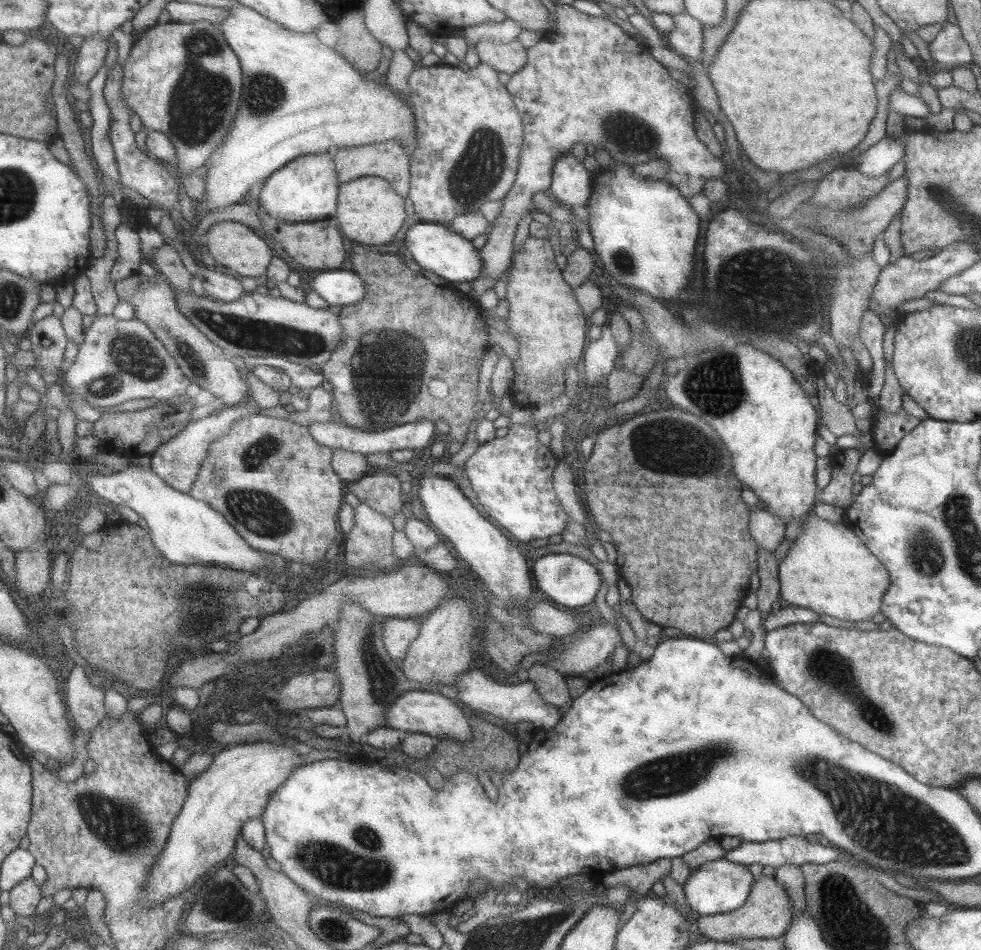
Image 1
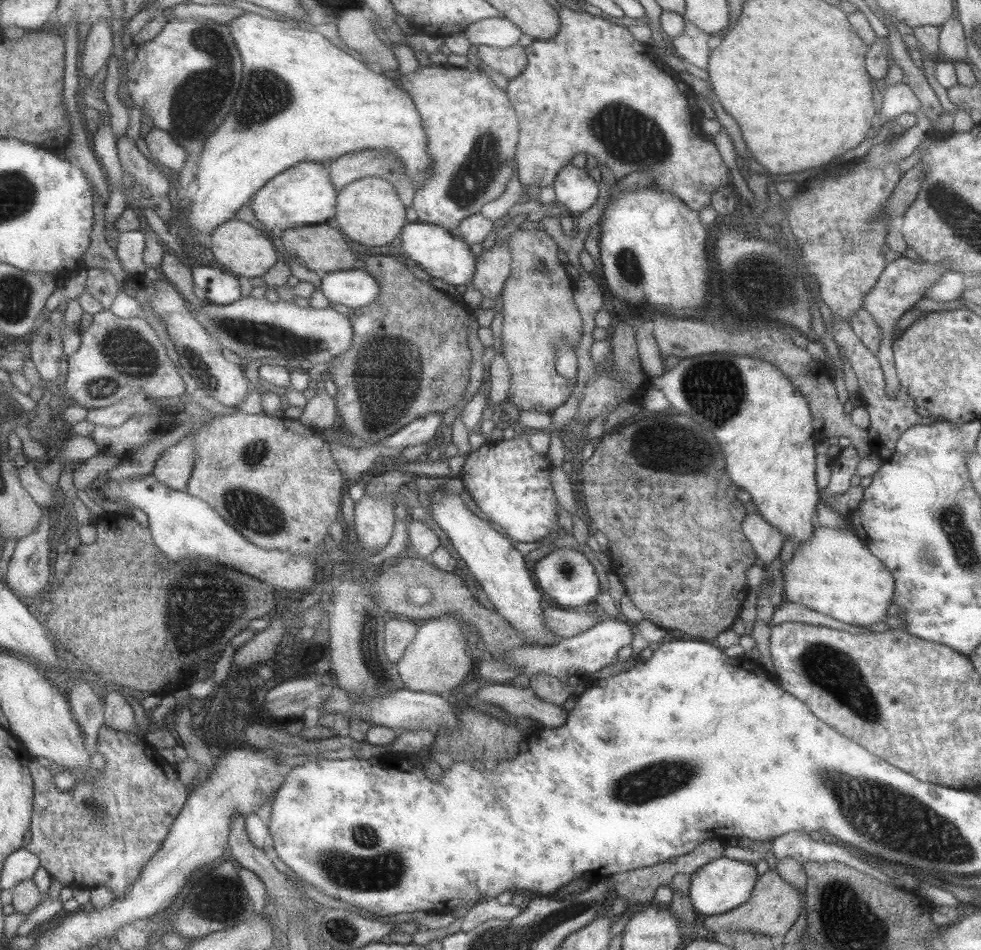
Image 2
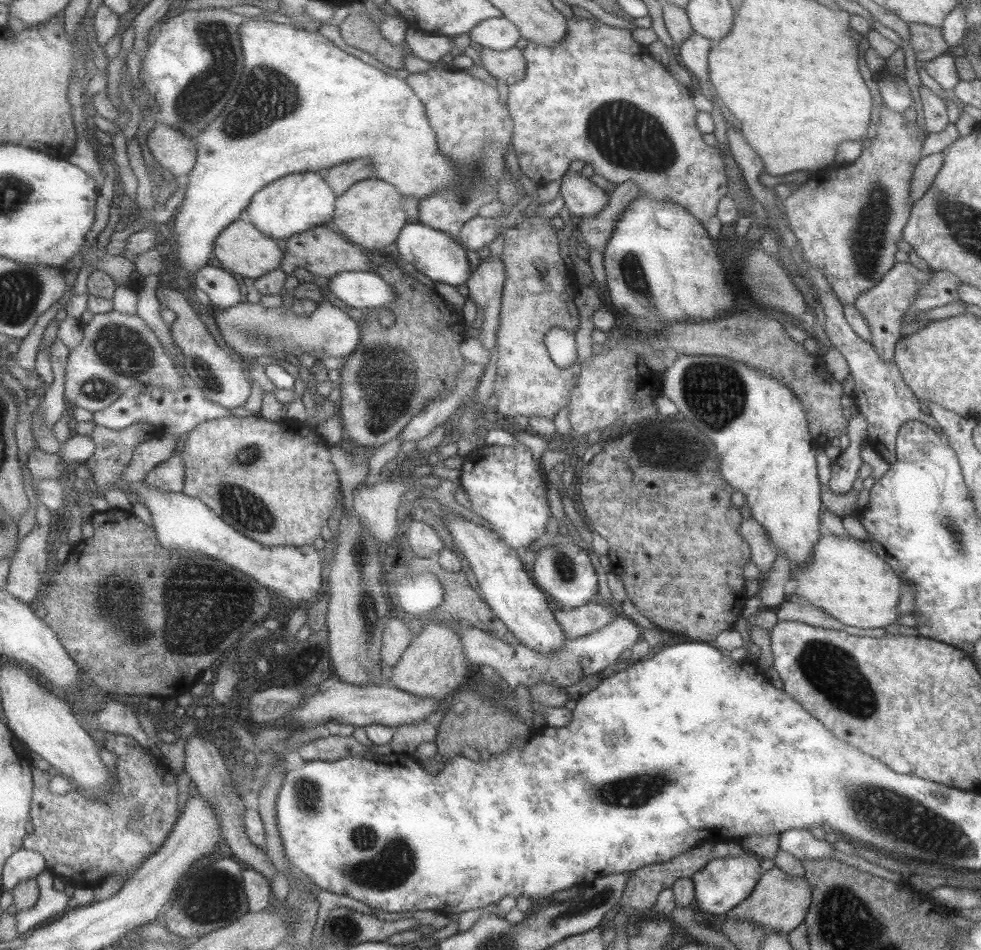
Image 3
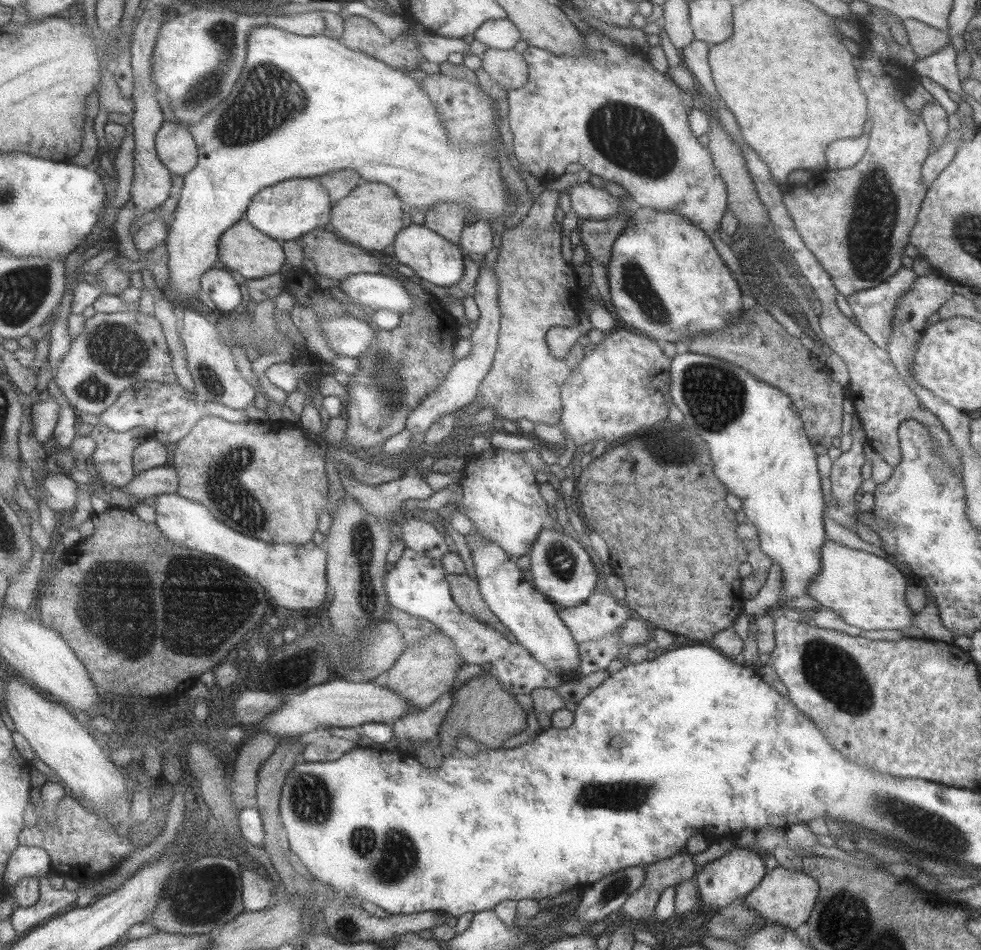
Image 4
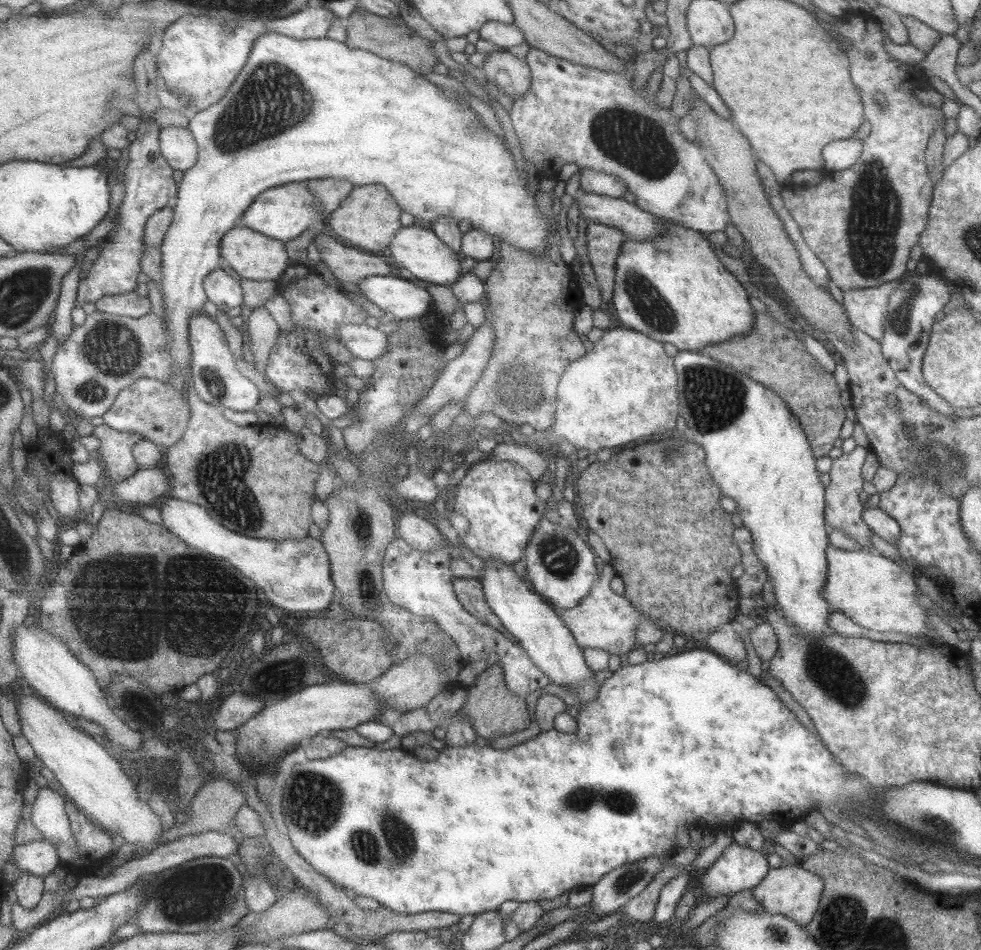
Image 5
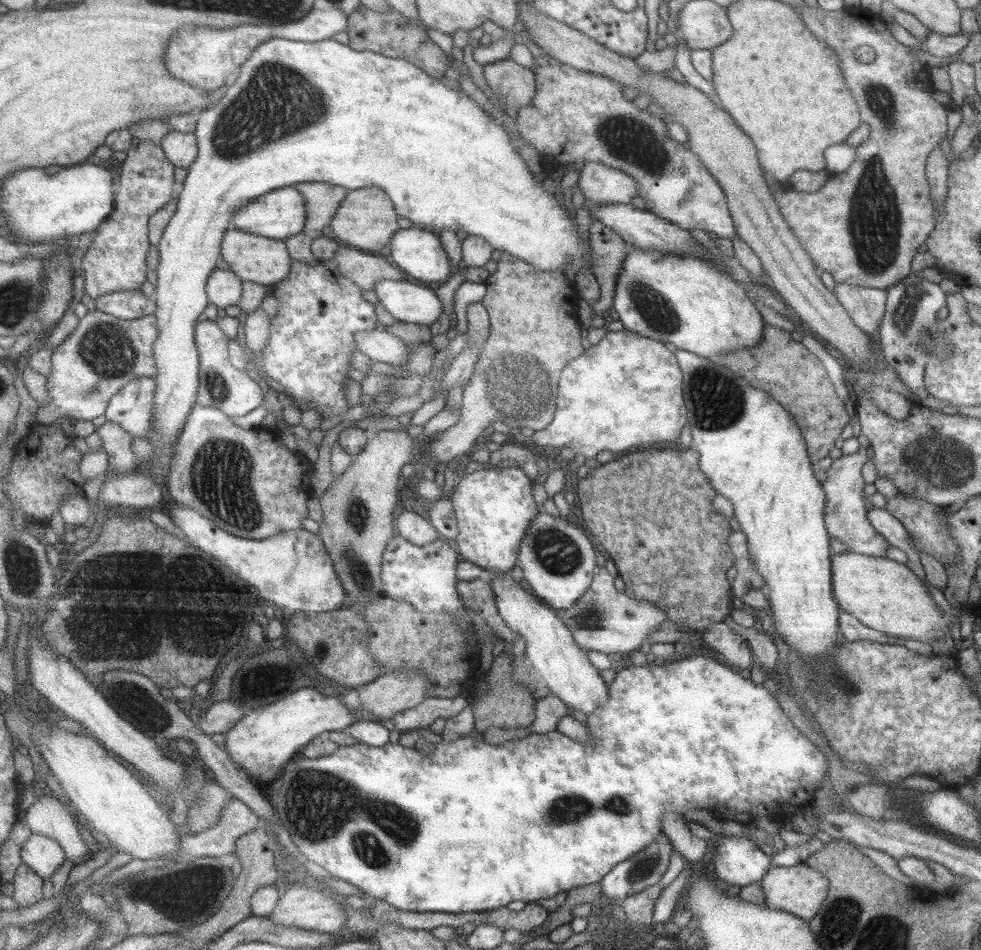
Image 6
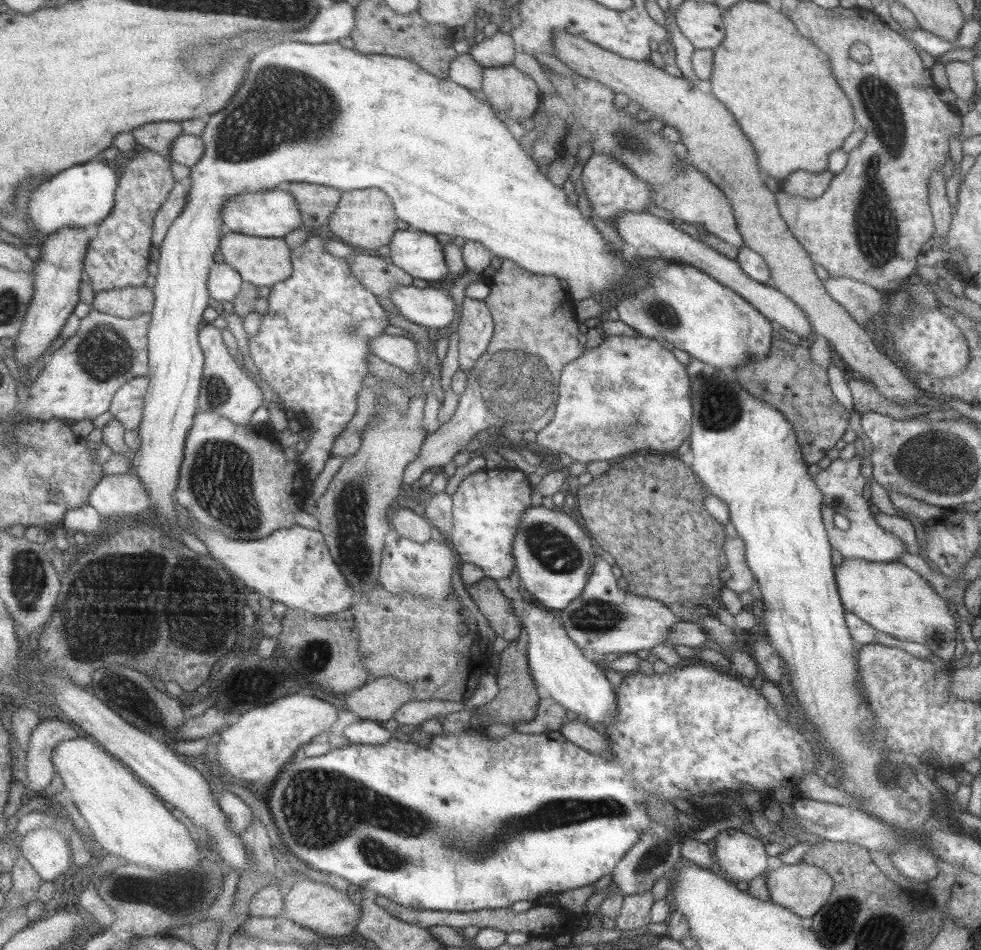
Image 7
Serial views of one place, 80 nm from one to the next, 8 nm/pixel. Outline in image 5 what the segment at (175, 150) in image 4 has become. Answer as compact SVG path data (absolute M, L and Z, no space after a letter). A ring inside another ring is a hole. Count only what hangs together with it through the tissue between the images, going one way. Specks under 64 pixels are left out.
M169 126L160 133L161 151L174 170L186 173L199 160L198 143L185 128Z

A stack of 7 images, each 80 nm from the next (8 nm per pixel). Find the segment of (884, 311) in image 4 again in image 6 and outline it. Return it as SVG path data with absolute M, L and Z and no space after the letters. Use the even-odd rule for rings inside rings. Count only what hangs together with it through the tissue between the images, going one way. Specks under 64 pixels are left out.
M837 283L834 295L848 312L850 319L865 334L873 334L878 329L886 305L886 288L859 287Z

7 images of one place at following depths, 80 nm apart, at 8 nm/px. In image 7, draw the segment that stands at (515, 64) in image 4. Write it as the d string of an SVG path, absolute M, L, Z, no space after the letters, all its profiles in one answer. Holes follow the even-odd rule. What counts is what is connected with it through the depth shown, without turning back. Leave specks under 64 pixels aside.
M512 64L484 68L480 90L489 105L516 122L533 116L541 97L535 82Z

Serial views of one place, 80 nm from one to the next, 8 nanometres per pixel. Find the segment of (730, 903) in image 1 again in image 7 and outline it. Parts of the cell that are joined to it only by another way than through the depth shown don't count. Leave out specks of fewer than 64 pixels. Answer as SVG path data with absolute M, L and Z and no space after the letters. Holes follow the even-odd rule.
M738 828L725 829L717 834L713 852L716 864L729 881L748 883L767 868L765 844L741 833Z

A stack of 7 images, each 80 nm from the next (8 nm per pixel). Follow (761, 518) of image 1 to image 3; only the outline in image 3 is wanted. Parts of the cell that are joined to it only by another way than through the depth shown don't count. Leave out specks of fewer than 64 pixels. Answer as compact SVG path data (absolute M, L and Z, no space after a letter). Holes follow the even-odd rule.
M750 516L743 518L738 534L750 549L750 562L756 565L760 574L769 572L773 561L778 557L773 544L767 540L764 528Z

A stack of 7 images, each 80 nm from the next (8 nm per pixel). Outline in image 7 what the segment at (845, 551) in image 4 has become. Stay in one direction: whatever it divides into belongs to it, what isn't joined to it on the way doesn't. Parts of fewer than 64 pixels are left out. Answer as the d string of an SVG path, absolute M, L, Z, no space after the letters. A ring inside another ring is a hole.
M845 559L834 568L834 577L841 605L847 615L852 615L872 626L876 631L885 632L897 640L916 642L930 648L935 656L953 660L955 648L955 621L947 609L947 602L925 583L925 579L900 562L871 562L863 559Z

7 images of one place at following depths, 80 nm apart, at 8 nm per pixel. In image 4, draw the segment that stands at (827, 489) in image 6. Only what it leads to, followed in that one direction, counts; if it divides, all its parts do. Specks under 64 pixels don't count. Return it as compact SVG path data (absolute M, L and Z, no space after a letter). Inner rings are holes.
M862 427L852 428L850 435L852 443L849 450L832 461L829 477L831 501L826 506L824 515L852 531L858 513L854 494L862 482L860 473L865 461L861 449L863 442L867 440Z

